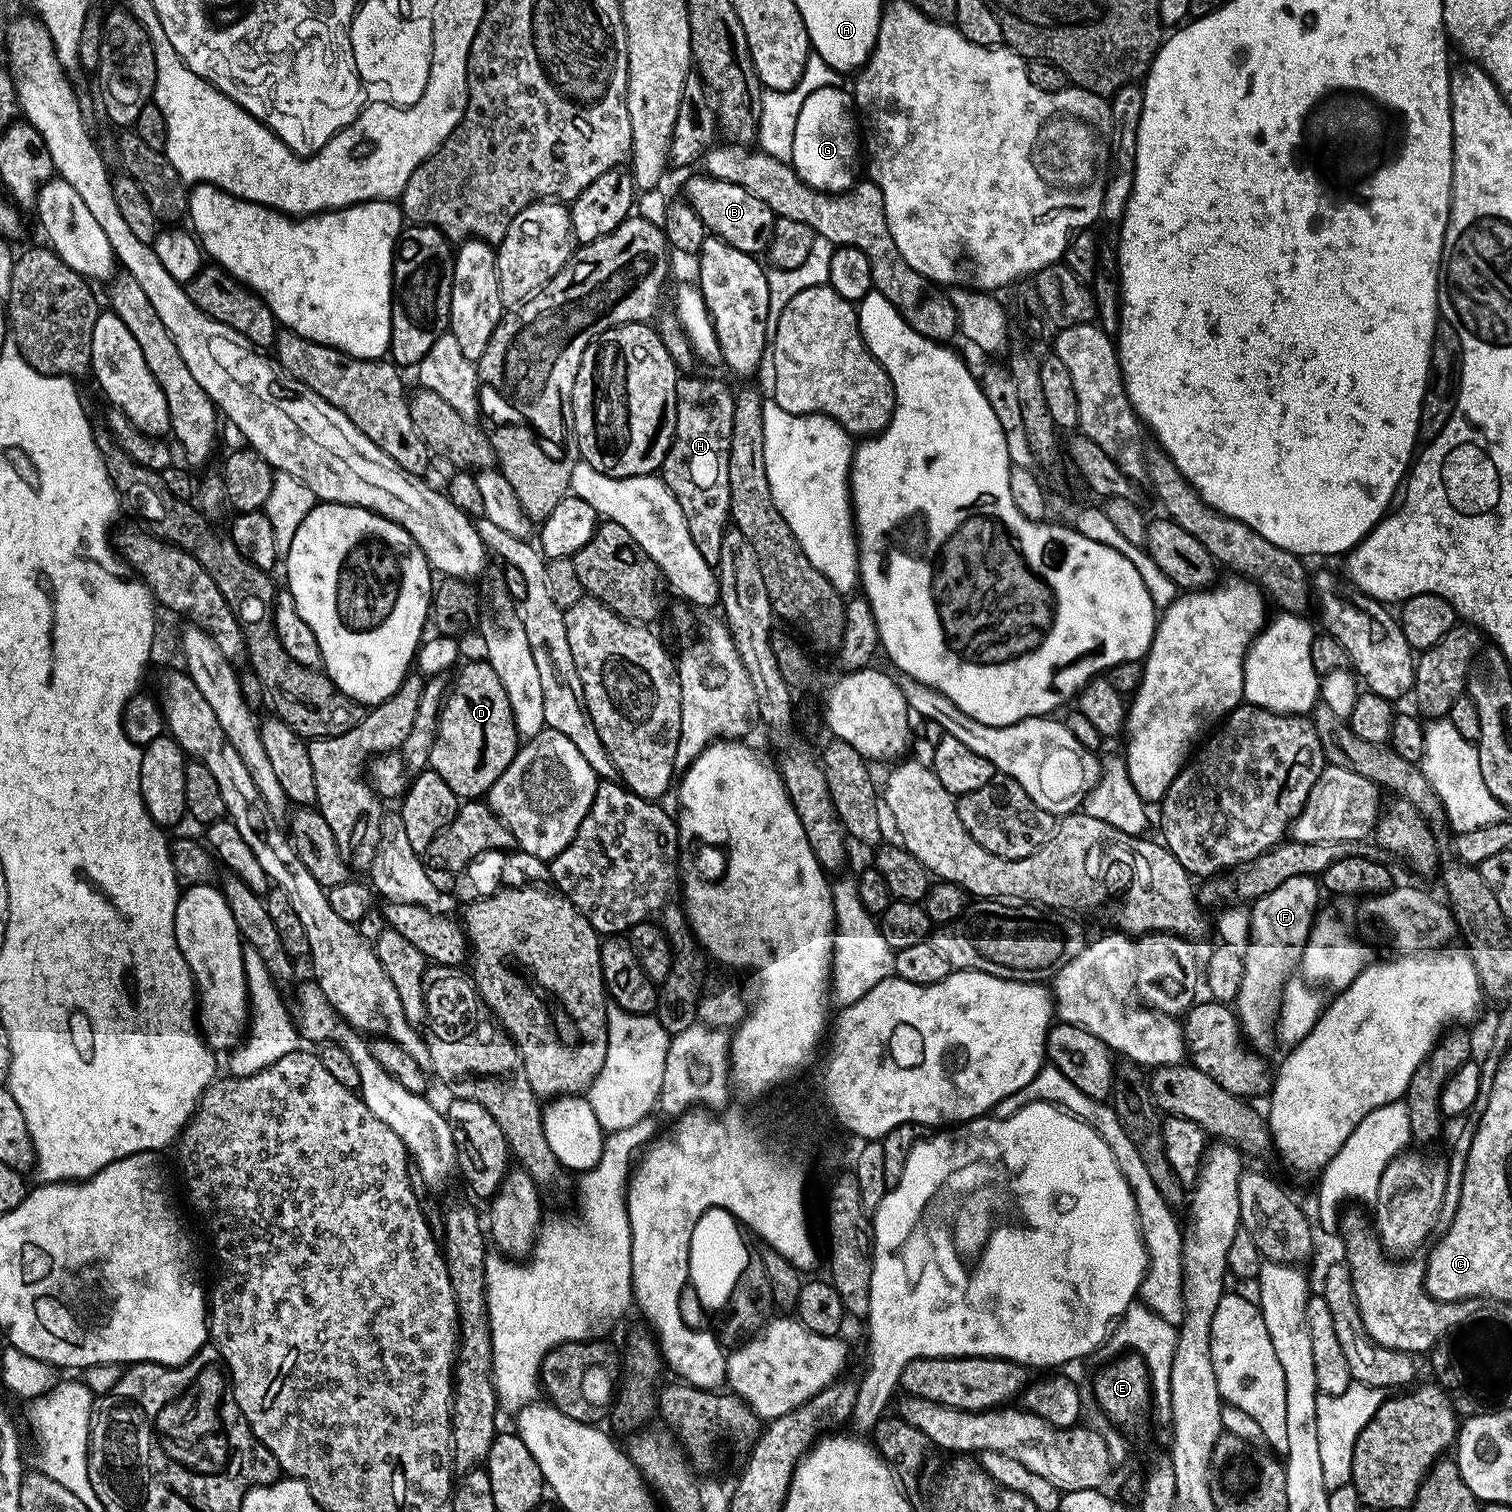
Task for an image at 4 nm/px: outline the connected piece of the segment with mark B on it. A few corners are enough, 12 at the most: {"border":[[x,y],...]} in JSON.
{"border":[[692,176],[683,199],[709,233],[767,253],[777,216],[750,190]]}

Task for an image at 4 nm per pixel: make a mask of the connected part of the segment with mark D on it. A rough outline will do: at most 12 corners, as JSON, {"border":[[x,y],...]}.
{"border":[[459,665],[428,755],[456,796],[480,798],[522,737],[502,678]]}

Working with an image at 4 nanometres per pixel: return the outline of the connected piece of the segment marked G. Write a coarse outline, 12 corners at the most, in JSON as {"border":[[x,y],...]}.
{"border":[[851,91],[802,103],[791,165],[820,192],[858,179],[862,136]]}

